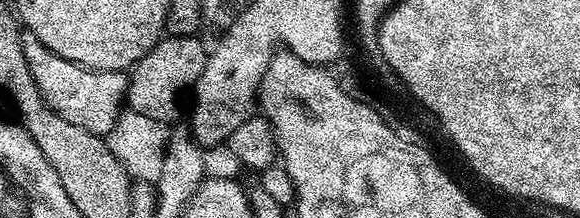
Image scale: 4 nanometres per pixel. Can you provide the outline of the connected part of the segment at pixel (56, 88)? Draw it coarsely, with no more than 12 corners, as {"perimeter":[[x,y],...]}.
{"perimeter":[[21,36],[31,77],[63,121],[107,136],[129,75],[93,71]]}

